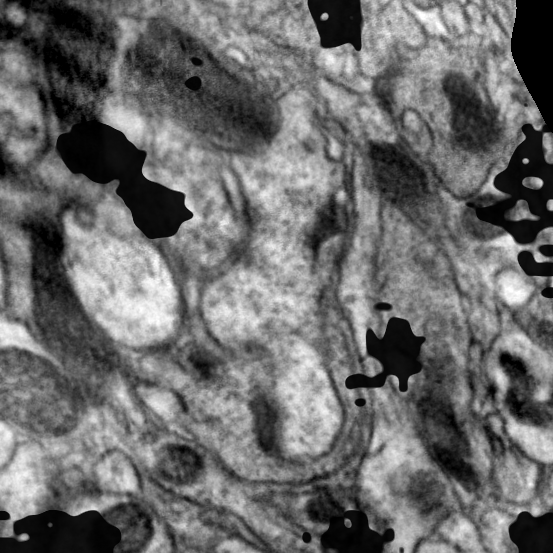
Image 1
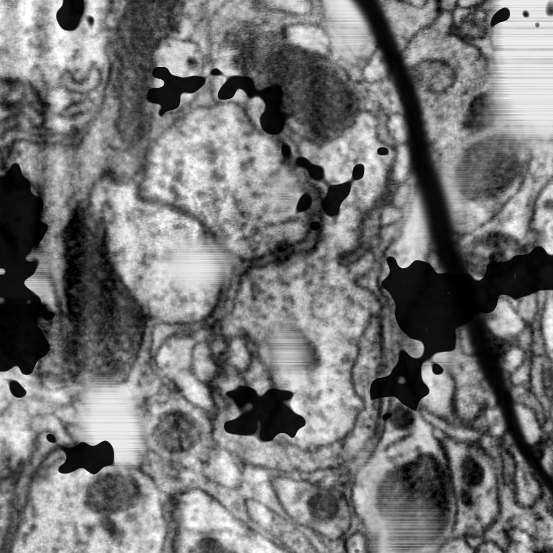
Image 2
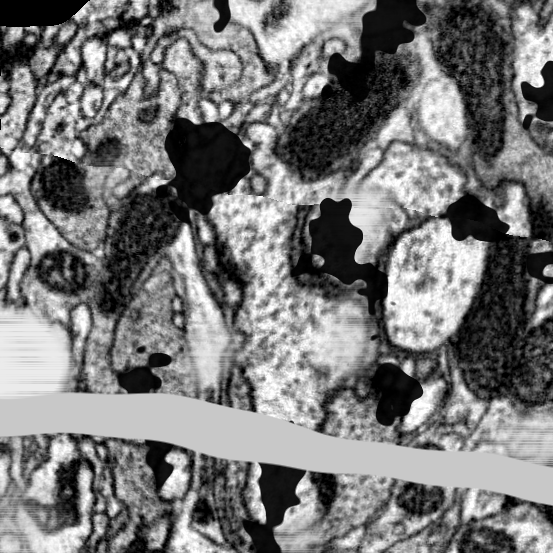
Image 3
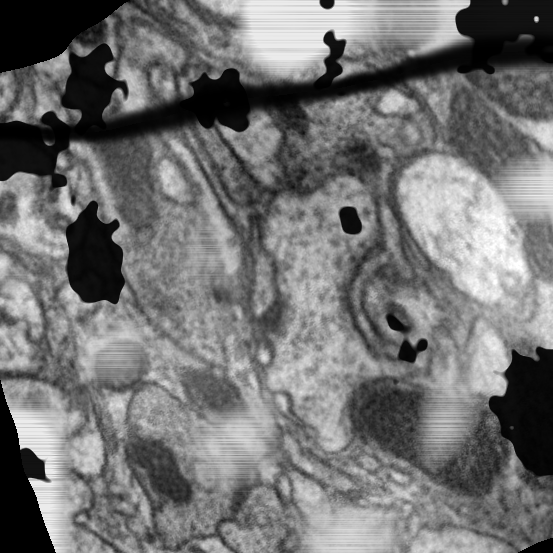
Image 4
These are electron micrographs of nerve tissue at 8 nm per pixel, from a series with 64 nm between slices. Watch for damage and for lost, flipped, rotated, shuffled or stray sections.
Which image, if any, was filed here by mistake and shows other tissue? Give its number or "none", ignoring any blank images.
none

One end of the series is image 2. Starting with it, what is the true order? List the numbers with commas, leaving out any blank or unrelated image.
2, 3, 1, 4

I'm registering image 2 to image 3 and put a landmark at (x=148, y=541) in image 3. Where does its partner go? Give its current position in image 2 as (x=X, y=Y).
(x=457, y=450)

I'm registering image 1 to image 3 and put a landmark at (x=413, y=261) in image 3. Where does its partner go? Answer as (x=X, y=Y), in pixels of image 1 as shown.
(x=145, y=271)

